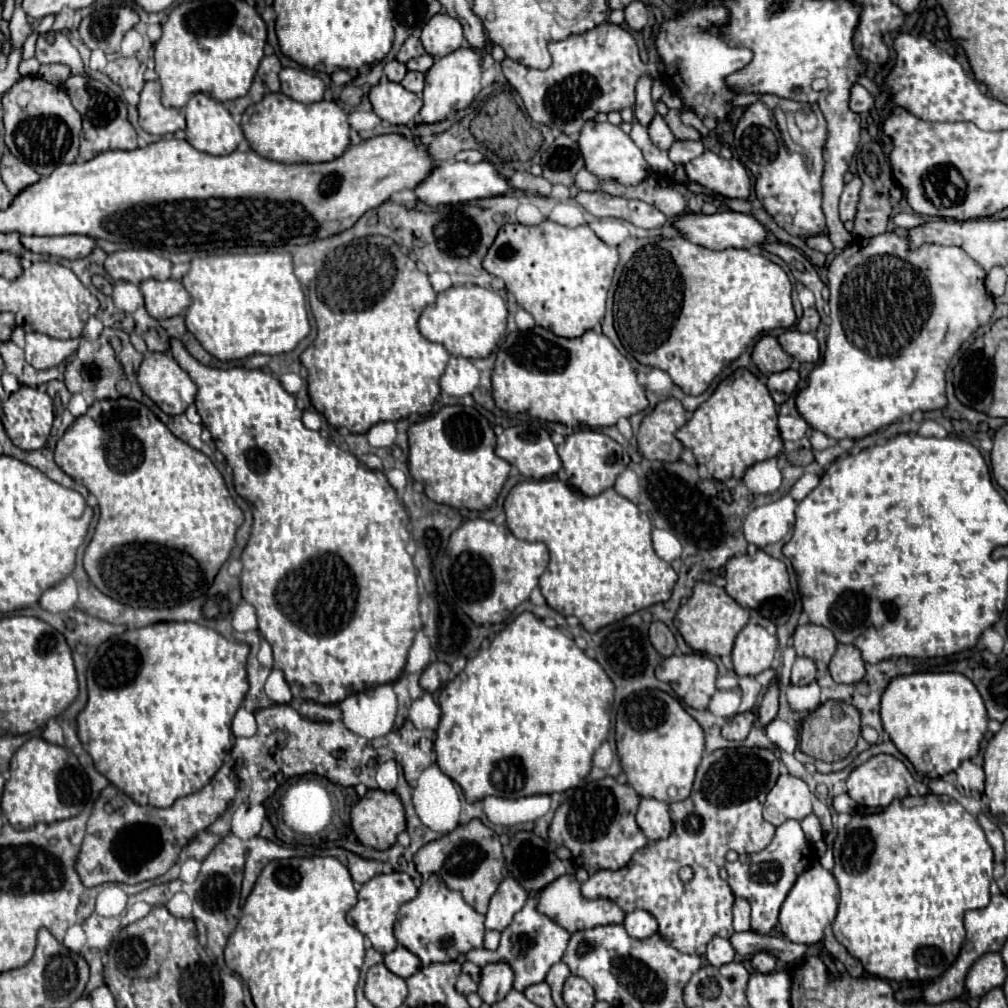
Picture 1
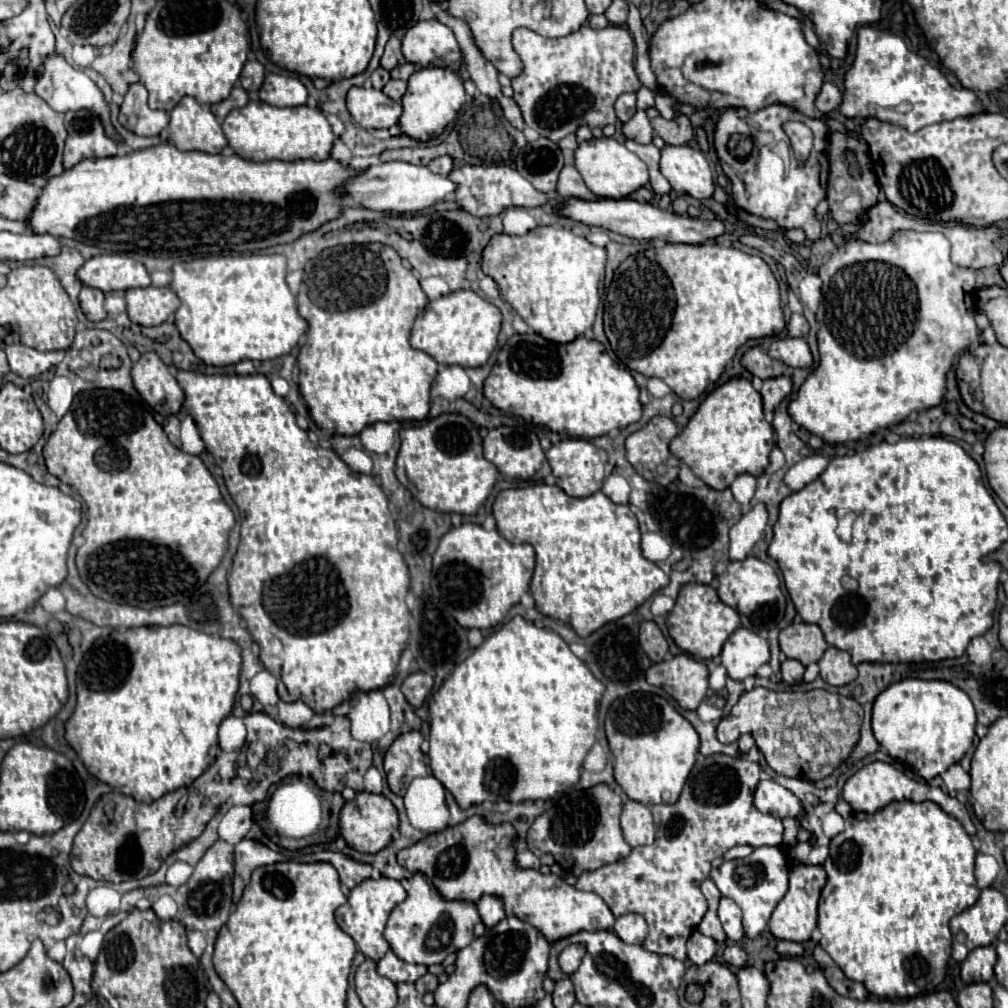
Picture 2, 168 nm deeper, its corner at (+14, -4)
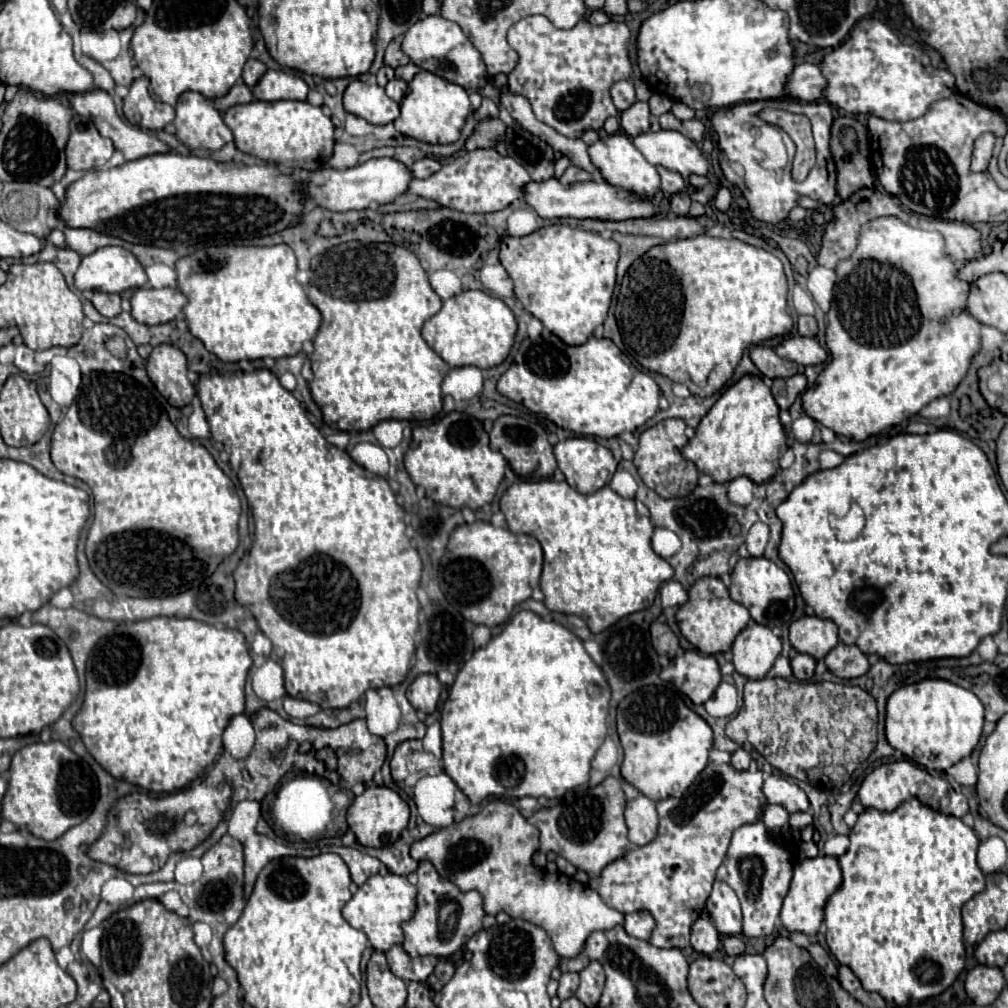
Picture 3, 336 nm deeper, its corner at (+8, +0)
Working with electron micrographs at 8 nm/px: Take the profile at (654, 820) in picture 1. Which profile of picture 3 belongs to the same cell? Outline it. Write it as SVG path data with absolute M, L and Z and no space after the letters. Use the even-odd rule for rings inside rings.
M639 794L635 800L627 802L625 822L629 828L629 840L637 846L649 844L657 836L657 810L655 802Z

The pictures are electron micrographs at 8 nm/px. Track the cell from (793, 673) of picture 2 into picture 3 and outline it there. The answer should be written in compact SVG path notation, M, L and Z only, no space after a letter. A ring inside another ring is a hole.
M797 652L797 656L791 658L791 668L793 668L793 676L797 680L811 682L813 674L815 674L815 658L805 652Z

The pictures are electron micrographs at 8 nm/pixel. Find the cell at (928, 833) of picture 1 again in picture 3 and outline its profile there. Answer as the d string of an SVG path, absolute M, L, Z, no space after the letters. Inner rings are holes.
M917 798L905 800L899 808L893 812L879 812L875 808L867 808L863 814L859 814L857 824L851 828L851 846L849 850L839 856L841 872L843 872L843 882L841 888L827 900L825 906L825 924L827 924L827 947L831 954L837 958L839 964L849 966L853 974L861 980L863 988L869 992L881 994L889 1004L893 1006L905 1006L911 1002L925 1002L929 998L935 998L943 994L961 974L965 968L965 942L963 942L963 922L961 922L961 908L967 900L971 900L975 894L979 894L985 888L985 876L977 866L977 844L979 838L973 832L973 828L965 826L961 818L955 816L945 816L925 804L921 804Z

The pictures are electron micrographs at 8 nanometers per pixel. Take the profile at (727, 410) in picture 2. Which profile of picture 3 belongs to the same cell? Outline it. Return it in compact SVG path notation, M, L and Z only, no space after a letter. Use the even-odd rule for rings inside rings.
M743 376L739 382L727 388L727 392L713 404L713 408L701 420L701 424L695 430L695 438L691 438L689 444L683 448L683 458L691 460L701 474L709 474L719 484L731 482L739 476L747 476L755 484L763 484L769 482L779 470L779 458L785 450L787 434L779 422L779 406L775 404L771 390L759 376Z

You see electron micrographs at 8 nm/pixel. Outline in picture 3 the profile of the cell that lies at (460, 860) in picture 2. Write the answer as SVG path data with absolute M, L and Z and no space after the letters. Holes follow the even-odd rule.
M493 800L479 814L467 816L461 822L451 824L449 828L441 828L423 840L417 840L411 846L411 856L415 860L433 862L439 876L451 880L463 892L479 890L485 900L483 904L485 914L495 916L499 912L507 912L511 918L521 918L531 924L539 924L551 936L553 948L561 958L575 958L583 950L583 944L587 936L591 936L591 932L611 930L613 926L623 924L625 916L615 908L609 908L595 890L579 884L575 878L569 878L565 874L559 874L559 878L545 878L545 870L537 868L533 870L531 856L535 854L537 846L539 846L539 830L531 826L513 804L507 804L503 800Z

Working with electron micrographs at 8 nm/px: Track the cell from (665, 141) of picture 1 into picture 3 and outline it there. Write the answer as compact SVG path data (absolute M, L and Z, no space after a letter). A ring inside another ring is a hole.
M635 102L631 108L621 112L621 128L627 136L635 138L643 132L649 132L649 106L647 102Z

